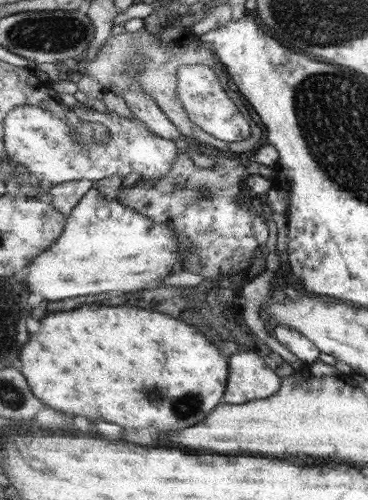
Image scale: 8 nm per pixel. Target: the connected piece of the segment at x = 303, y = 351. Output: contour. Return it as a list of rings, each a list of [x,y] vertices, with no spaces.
[[[278,323],[273,331],[275,332],[274,337],[276,340],[302,362],[311,364],[320,360],[322,351],[314,344],[314,341],[306,338],[306,335],[299,330],[288,326],[286,323]]]

